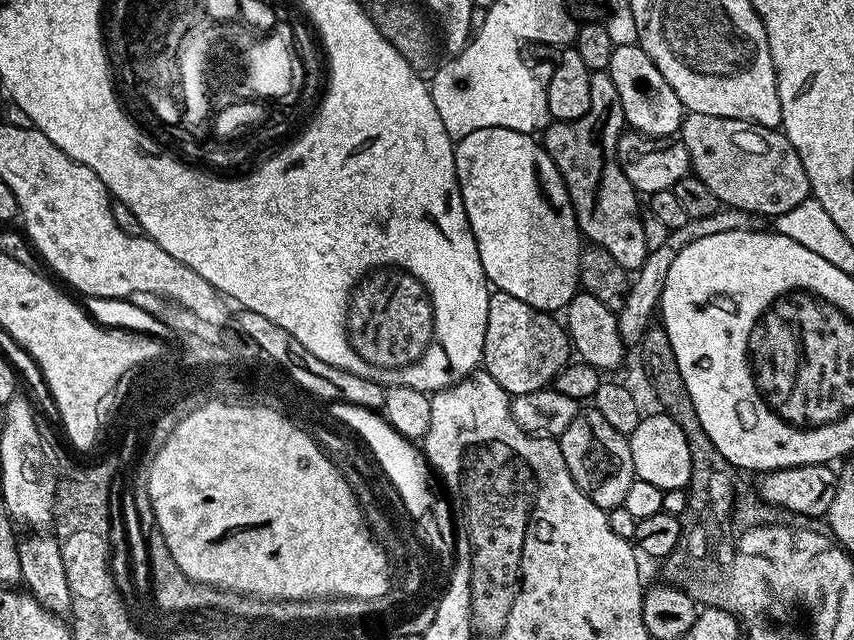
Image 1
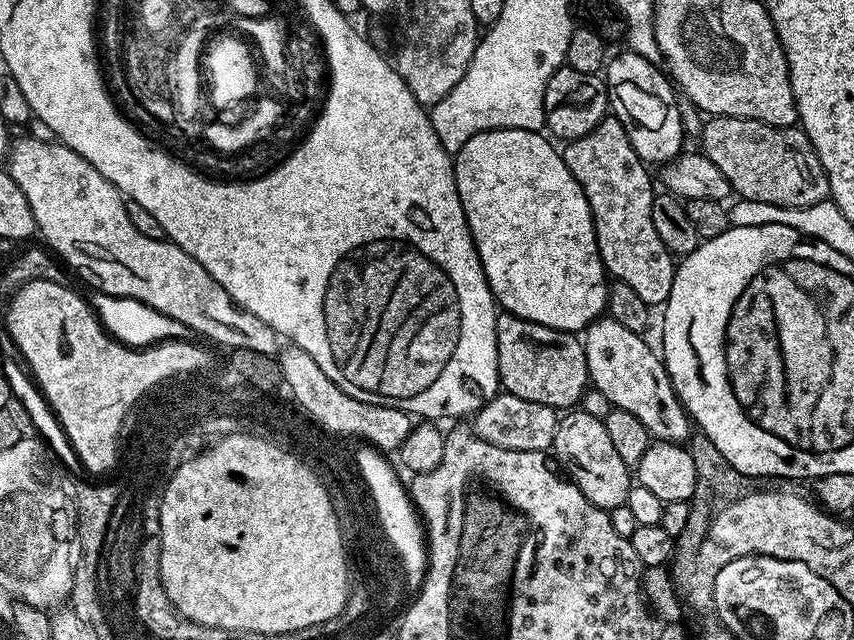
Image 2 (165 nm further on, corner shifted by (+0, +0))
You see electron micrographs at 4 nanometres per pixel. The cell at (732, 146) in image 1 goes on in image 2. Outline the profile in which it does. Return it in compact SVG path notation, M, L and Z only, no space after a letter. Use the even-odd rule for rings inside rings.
M714 116L705 123L698 144L704 155L710 158L710 162L714 162L718 170L722 170L728 180L729 189L741 200L766 202L770 206L801 208L829 199L826 170L810 138L799 126L775 128L760 120L747 120L744 116Z

